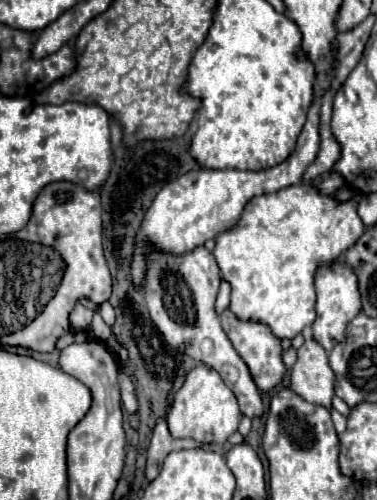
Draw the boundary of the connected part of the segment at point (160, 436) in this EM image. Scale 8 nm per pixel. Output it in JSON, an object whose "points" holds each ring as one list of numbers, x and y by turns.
{"points":[[159,417,159,419,157,419,157,425,155,425,155,429,153,429,153,437,151,437,149,449,147,449,147,467,145,467,147,479,153,481,153,479,159,475,161,465,163,465,165,457,167,457,171,451,203,446,204,444,194,441,193,439,175,439,175,437,171,437,171,433,169,433,169,429,167,429,165,417]]}

